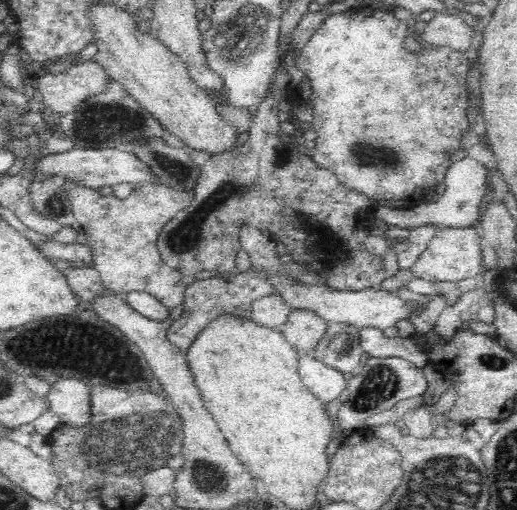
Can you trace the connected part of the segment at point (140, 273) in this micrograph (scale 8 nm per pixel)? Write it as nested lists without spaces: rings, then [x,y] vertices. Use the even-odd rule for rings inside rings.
[[[63,177],[63,184],[68,191],[68,199],[72,203],[74,213],[73,229],[78,238],[77,243],[88,245],[93,252],[94,268],[103,278],[105,288],[117,293],[128,294],[132,291],[147,292],[156,297],[171,311],[178,312],[184,303],[186,286],[182,283],[182,273],[168,266],[159,253],[157,242],[159,234],[168,221],[183,211],[193,201],[194,192],[184,189],[173,189],[159,183],[140,184],[133,189],[129,197],[119,198],[115,194],[99,195],[97,189],[81,185]]]

